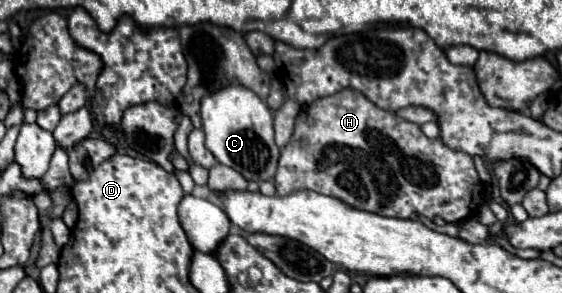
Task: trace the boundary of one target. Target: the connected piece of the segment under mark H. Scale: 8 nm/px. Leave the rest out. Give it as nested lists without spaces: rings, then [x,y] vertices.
[[[346,88],[334,96],[314,100],[298,114],[294,134],[282,150],[274,184],[280,196],[296,192],[300,188],[310,188],[320,194],[336,196],[354,208],[390,218],[426,216],[432,220],[434,216],[442,216],[446,222],[458,222],[470,218],[476,212],[476,200],[478,204],[482,200],[482,186],[474,182],[476,178],[478,174],[472,156],[462,150],[448,148],[446,144],[442,144],[440,138],[426,138],[418,124],[402,120],[396,112],[382,110],[366,100],[362,92]]]

